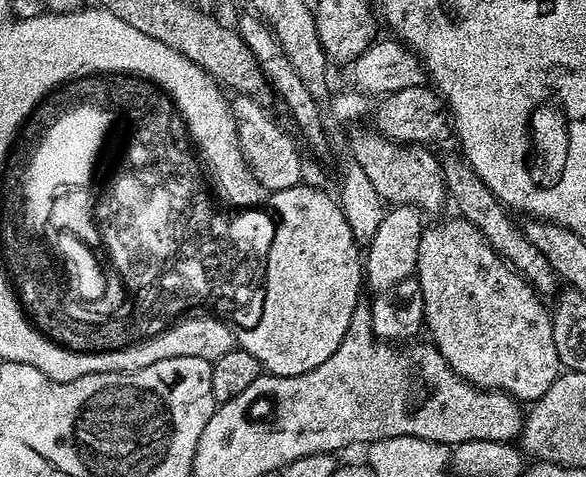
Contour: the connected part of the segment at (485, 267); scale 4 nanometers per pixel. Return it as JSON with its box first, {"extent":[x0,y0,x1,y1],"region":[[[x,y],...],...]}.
{"extent":[416,217,560,404],"region":[[[453,217],[435,226],[427,225],[420,236],[416,280],[424,300],[424,326],[428,334],[430,330],[429,341],[466,382],[482,390],[510,394],[522,404],[533,404],[552,388],[560,373],[551,311],[542,303],[543,295],[493,250],[468,219]]]}

